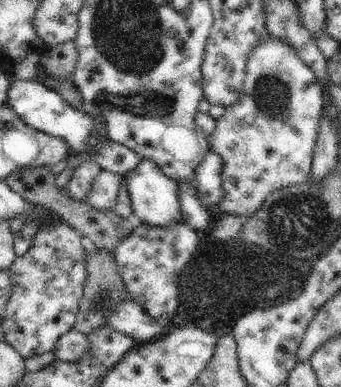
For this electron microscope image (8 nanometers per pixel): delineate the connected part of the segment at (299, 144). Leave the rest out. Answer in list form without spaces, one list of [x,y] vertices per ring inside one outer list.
[[[271,36],[251,50],[239,101],[234,106],[226,107],[223,117],[217,120],[215,131],[205,136],[210,149],[223,159],[223,199],[218,205],[222,215],[249,219],[263,207],[271,193],[309,180],[323,105],[321,84],[291,45]]]

